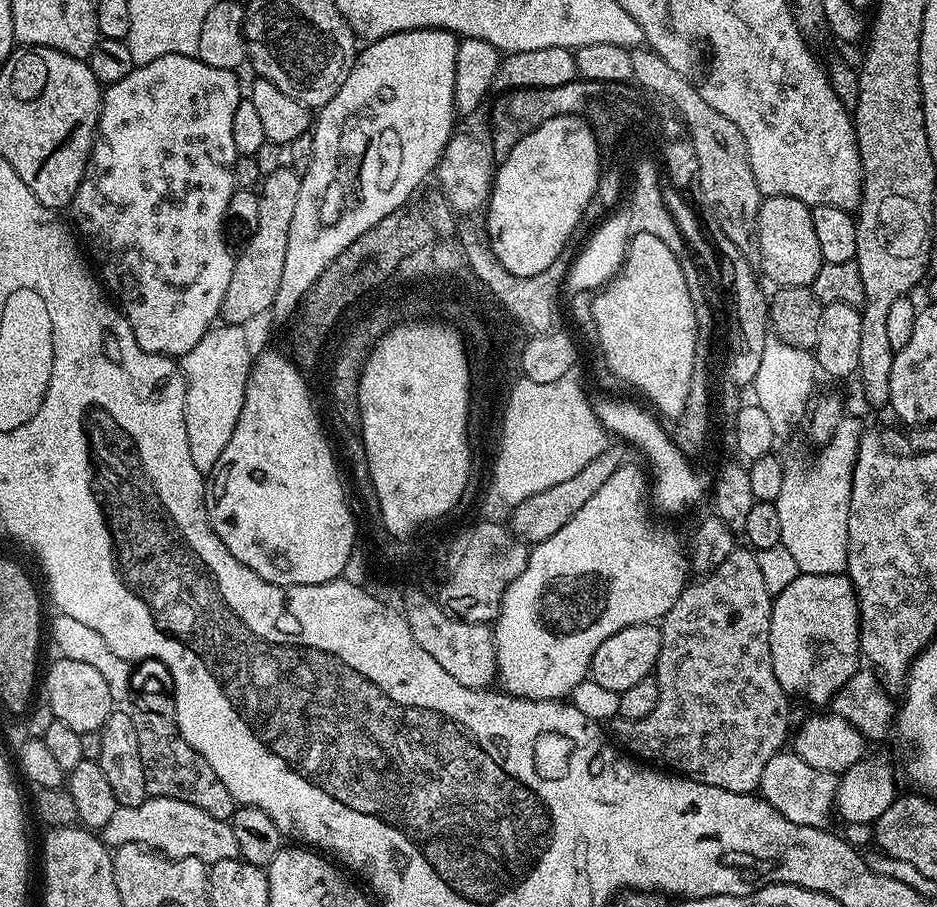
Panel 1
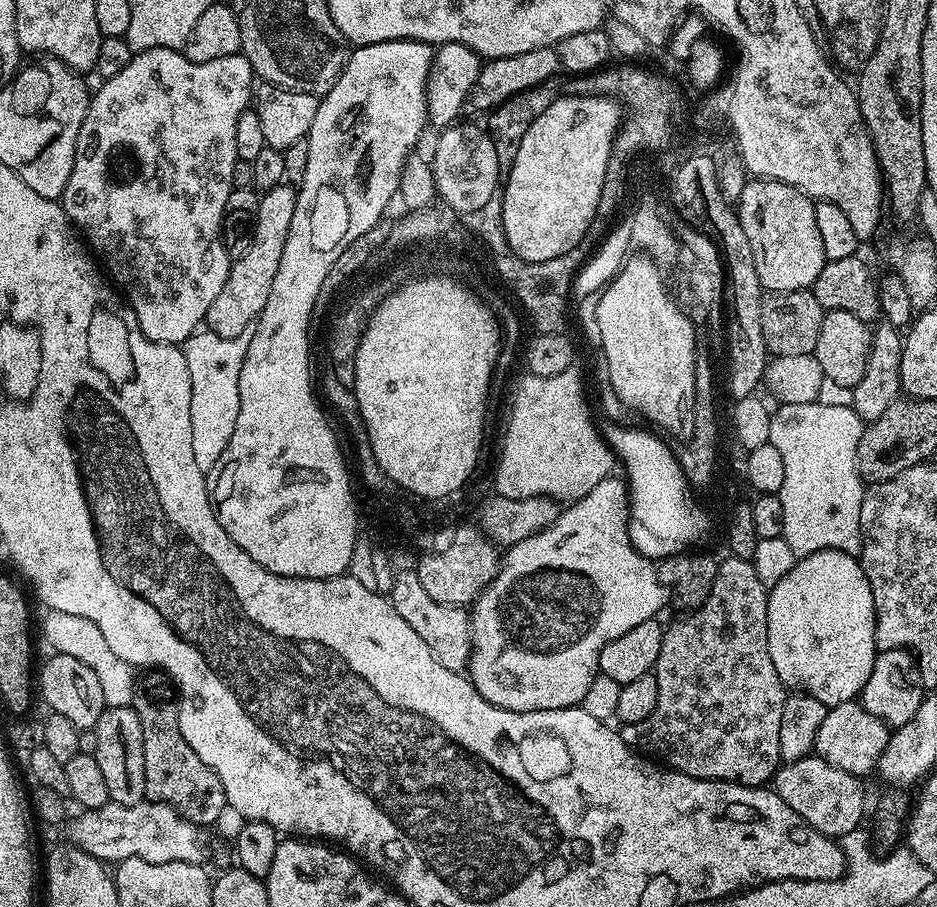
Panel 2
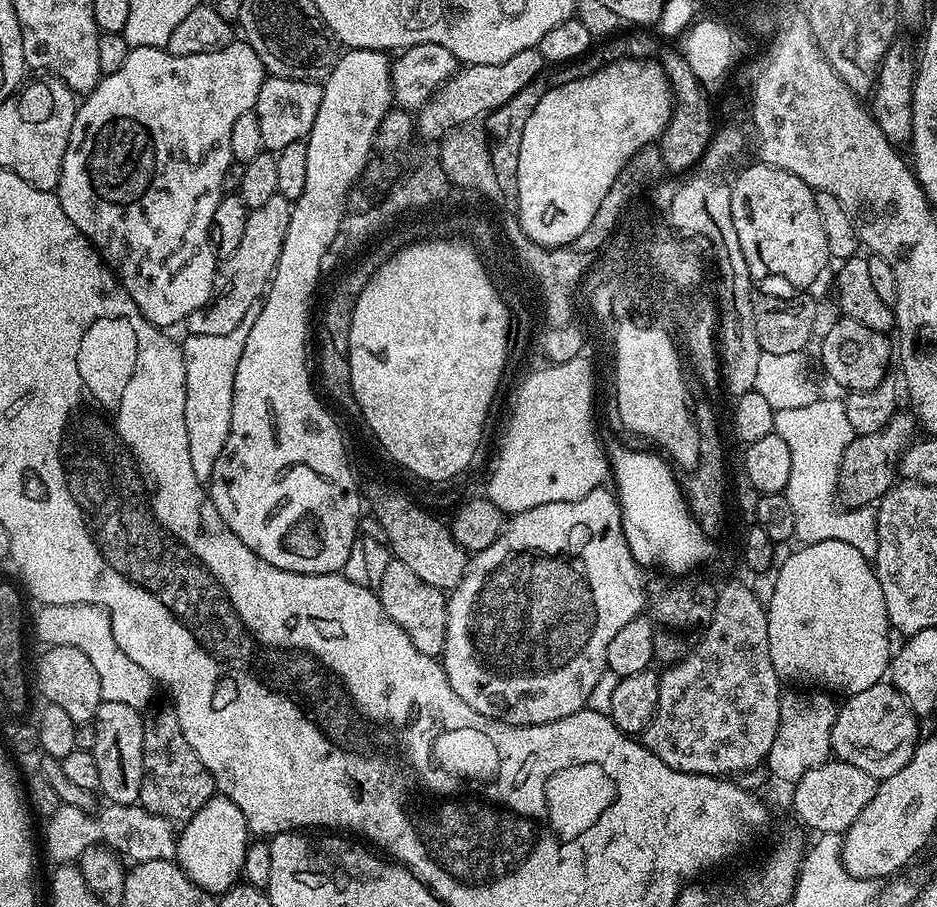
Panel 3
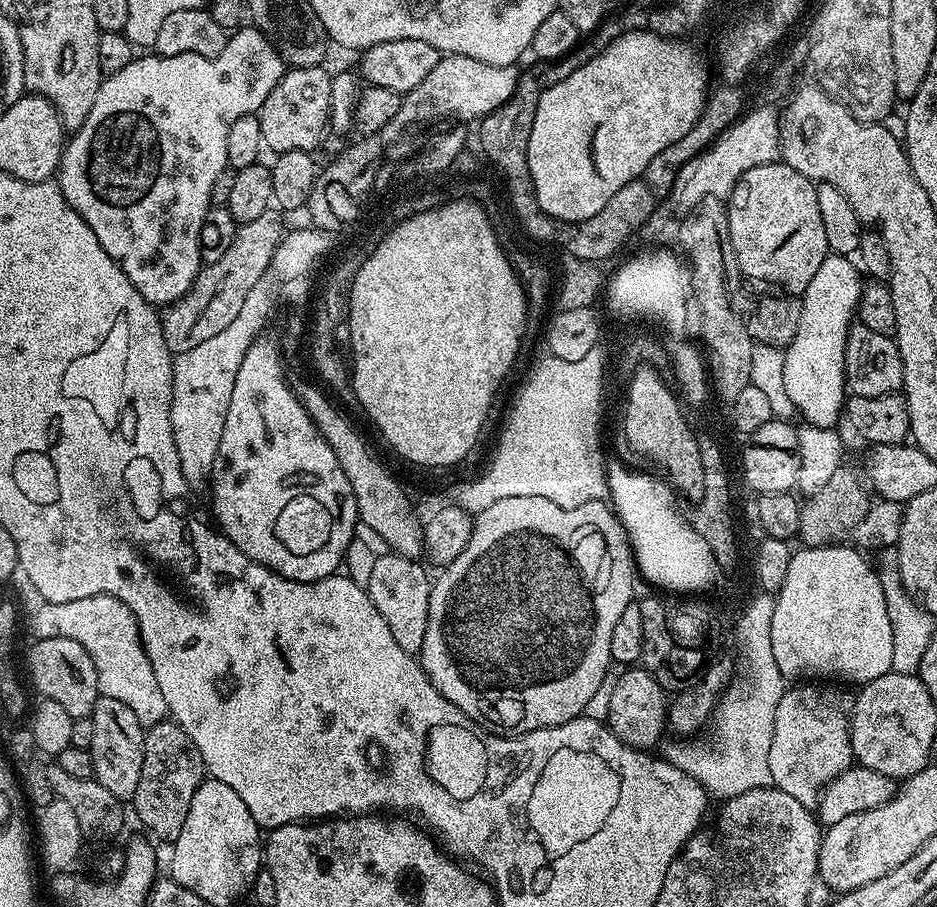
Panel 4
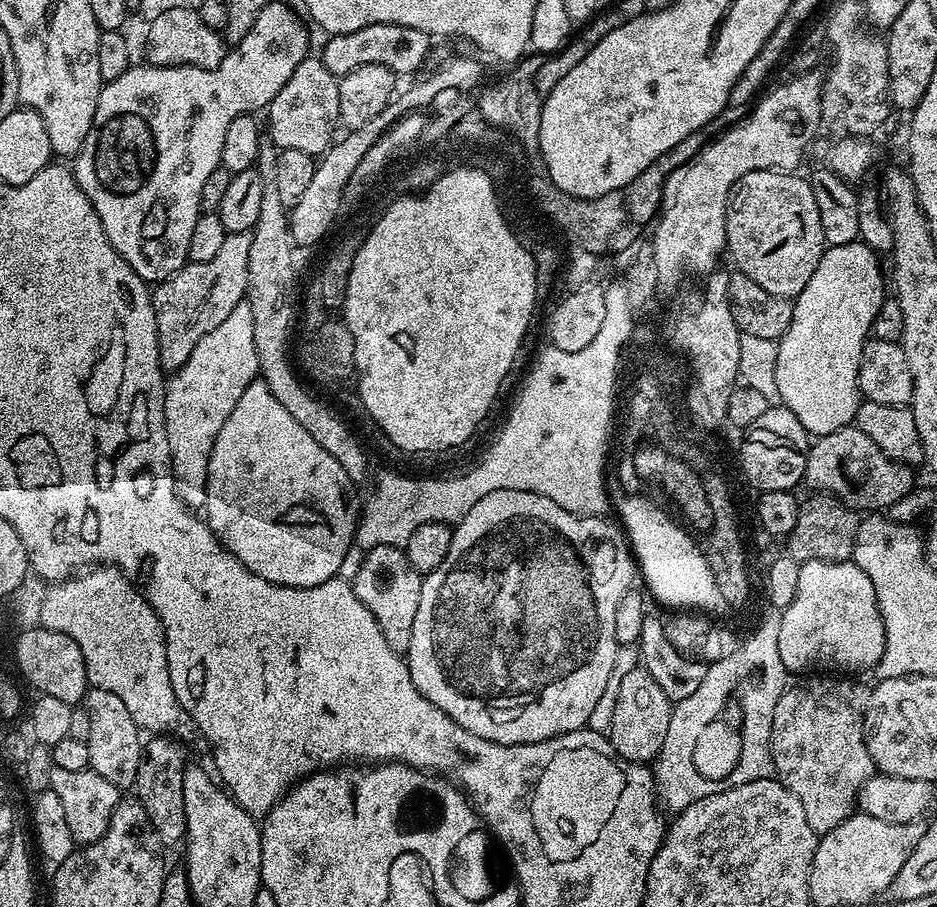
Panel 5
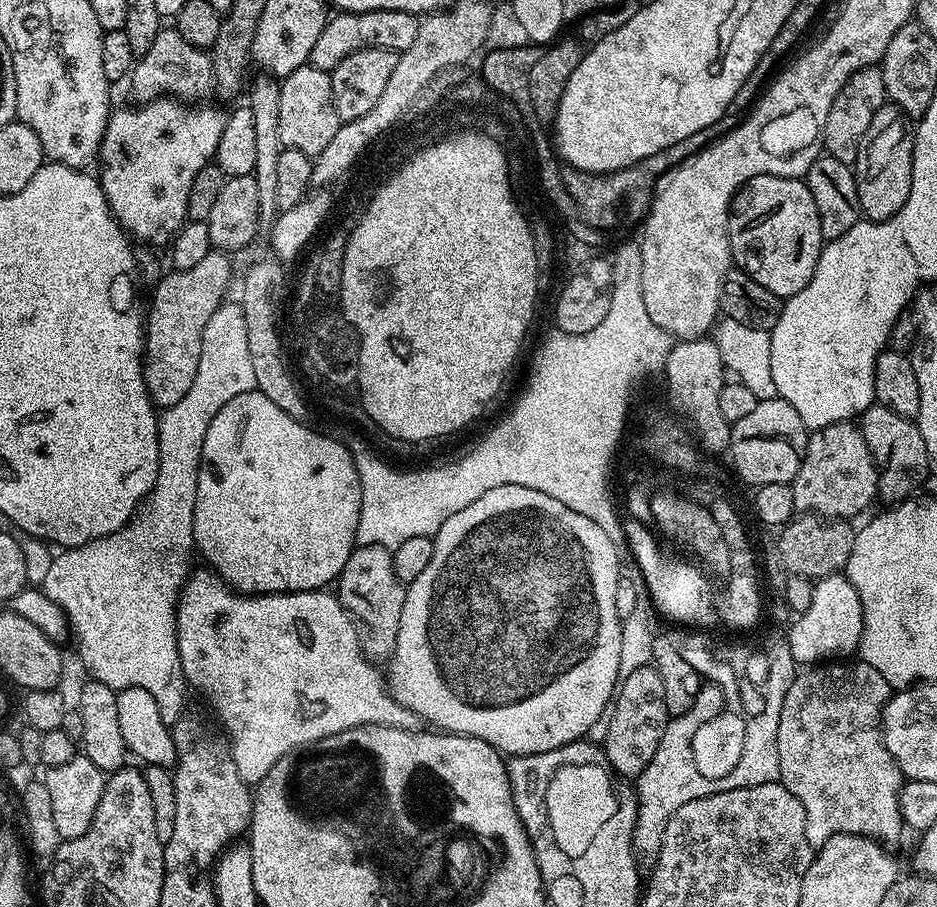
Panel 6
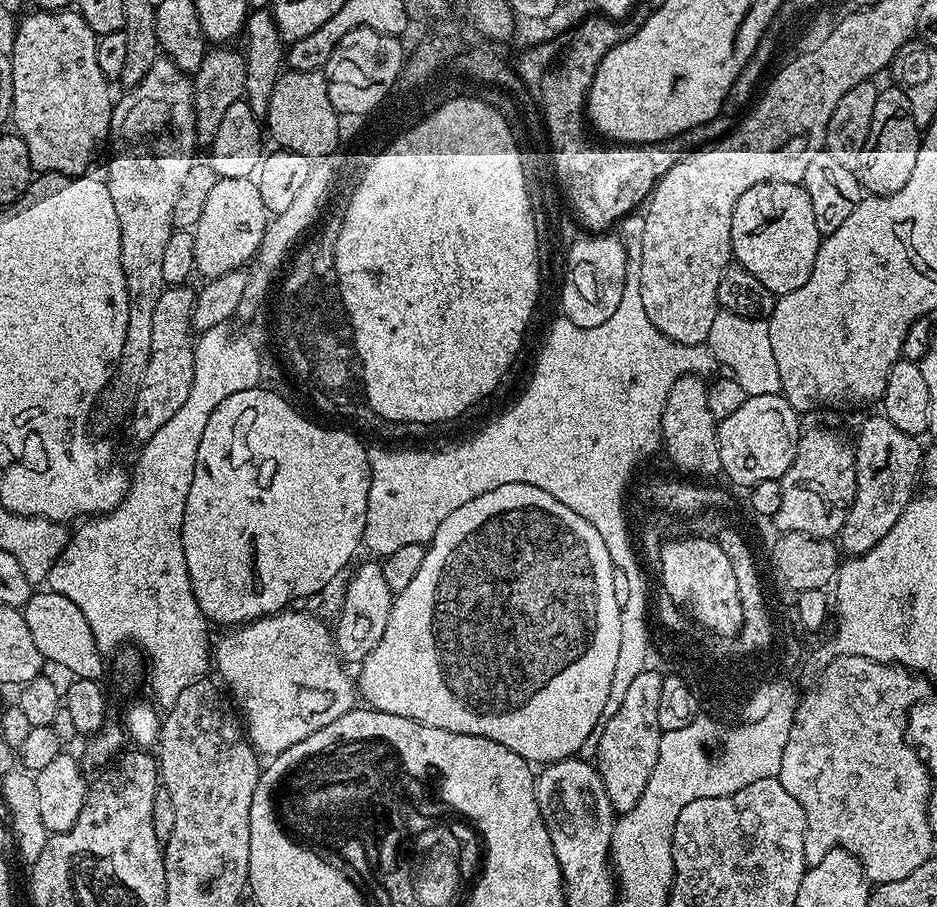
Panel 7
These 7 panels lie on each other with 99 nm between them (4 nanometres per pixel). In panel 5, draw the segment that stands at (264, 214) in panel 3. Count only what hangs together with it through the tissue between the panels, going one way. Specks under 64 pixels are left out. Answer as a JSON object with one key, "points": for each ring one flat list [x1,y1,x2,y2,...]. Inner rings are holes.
{"points":[[230,232,222,250,210,262,189,262,168,280,161,280,151,289,152,305,158,326,158,354,165,373,177,372,190,358,190,350,219,326,230,310,248,294,251,232]]}

